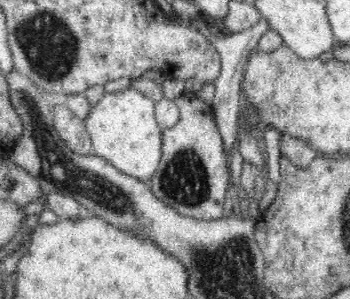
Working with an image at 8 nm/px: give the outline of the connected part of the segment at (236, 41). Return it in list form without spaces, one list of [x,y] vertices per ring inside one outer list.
[[[261,18],[254,27],[242,30],[232,35],[221,36],[211,34],[210,41],[217,49],[221,57],[220,75],[214,80],[215,93],[211,103],[213,115],[219,133],[223,137],[223,149],[230,157],[235,158],[235,148],[237,141],[237,114],[244,108],[244,99],[242,94],[242,80],[247,64],[248,55],[256,49],[259,38],[269,30],[267,19]]]

